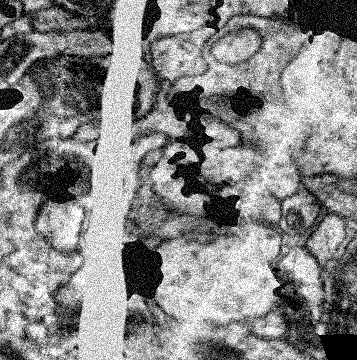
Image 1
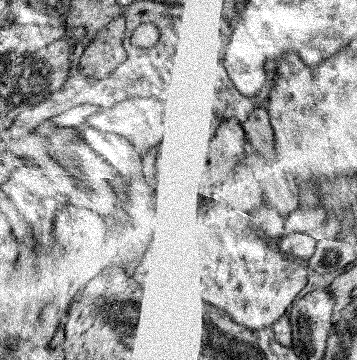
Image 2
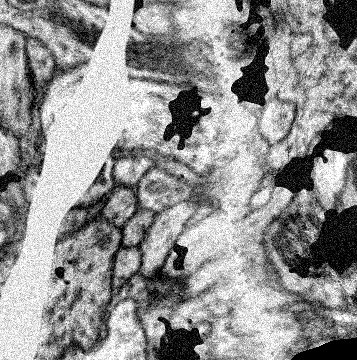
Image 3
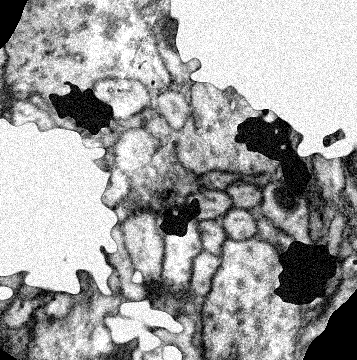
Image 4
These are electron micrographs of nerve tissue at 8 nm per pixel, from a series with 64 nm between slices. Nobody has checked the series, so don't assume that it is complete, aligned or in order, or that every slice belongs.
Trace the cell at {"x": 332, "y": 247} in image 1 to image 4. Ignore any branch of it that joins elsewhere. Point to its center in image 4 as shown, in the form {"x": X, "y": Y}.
{"x": 330, "y": 178}

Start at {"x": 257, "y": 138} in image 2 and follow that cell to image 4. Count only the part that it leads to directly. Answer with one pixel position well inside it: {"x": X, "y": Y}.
{"x": 206, "y": 265}

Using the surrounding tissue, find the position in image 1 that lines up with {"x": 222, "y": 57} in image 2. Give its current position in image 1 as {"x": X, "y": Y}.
{"x": 280, "y": 65}

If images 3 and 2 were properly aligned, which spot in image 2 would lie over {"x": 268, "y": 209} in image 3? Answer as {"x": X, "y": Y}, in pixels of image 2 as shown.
{"x": 38, "y": 113}

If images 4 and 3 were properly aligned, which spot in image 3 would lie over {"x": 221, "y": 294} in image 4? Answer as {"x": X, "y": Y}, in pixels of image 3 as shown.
{"x": 101, "y": 280}

